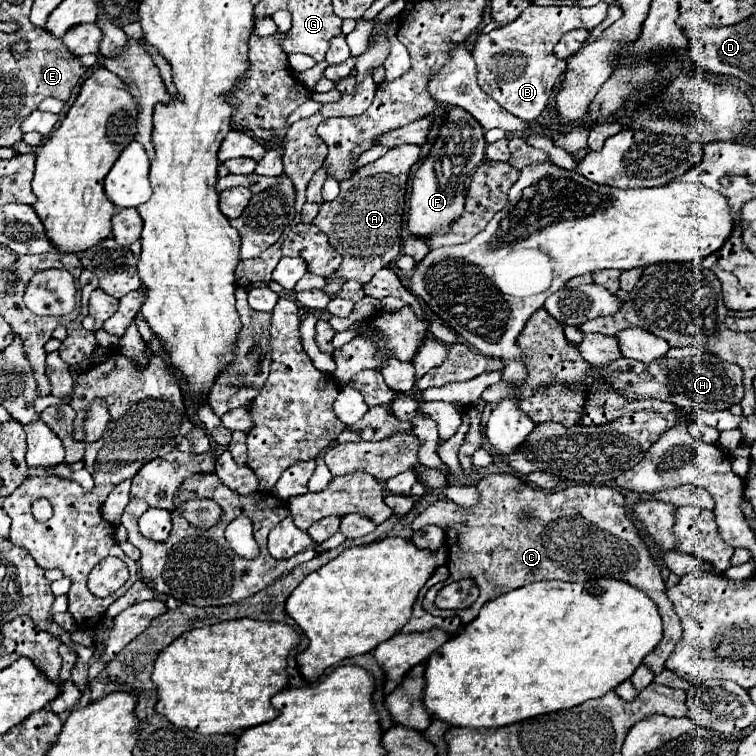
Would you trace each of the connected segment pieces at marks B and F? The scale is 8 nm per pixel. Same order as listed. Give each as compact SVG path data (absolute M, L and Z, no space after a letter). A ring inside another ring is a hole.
M597 3L595 7L529 5L513 23L497 27L487 35L479 35L473 49L473 59L479 69L479 87L511 115L523 121L537 119L547 107L553 87L566 69L566 60L557 59L553 51L559 37L571 29L593 31L593 27L601 25L605 17L605 3Z
M451 107L439 137L433 143L429 157L419 165L413 177L411 209L409 209L409 233L411 237L429 239L437 231L447 231L465 207L465 181L475 167L485 159L485 131L481 125L459 107Z

